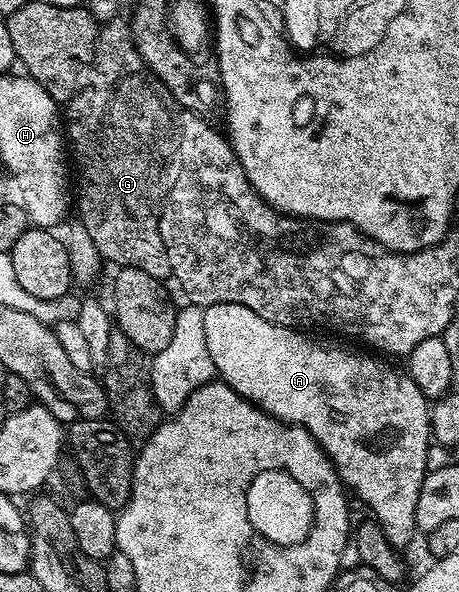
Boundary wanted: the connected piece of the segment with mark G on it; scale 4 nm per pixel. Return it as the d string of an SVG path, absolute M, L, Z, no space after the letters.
M112 17L104 21L99 27L99 38L95 41L95 54L91 57L91 65L86 67L85 73L81 78L81 85L76 89L70 102L65 106L65 142L69 147L69 158L73 163L73 186L77 191L77 218L83 222L85 228L93 238L93 244L96 245L99 257L108 262L116 262L116 267L132 266L141 268L142 271L149 273L160 280L170 279L172 277L171 265L165 244L161 240L159 231L159 219L161 217L161 207L173 184L177 180L181 169L179 163L179 138L175 135L175 110L177 103L174 96L167 91L167 86L160 80L153 71L147 67L141 60L141 56L135 47L135 41L131 35L131 24L126 17Z

